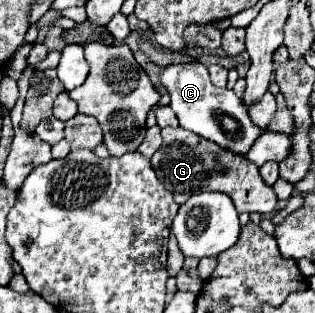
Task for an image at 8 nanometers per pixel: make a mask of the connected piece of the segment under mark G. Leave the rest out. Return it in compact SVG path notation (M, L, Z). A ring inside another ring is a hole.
M182 127L162 129L162 147L152 155L152 169L156 171L164 187L174 195L174 201L178 205L182 205L186 197L190 197L196 191L226 193L234 201L238 213L256 211L264 215L264 213L276 211L276 205L278 205L278 197L274 189L262 181L256 165L252 165L246 157L232 153L228 149L222 149L220 145L196 133L188 133Z

